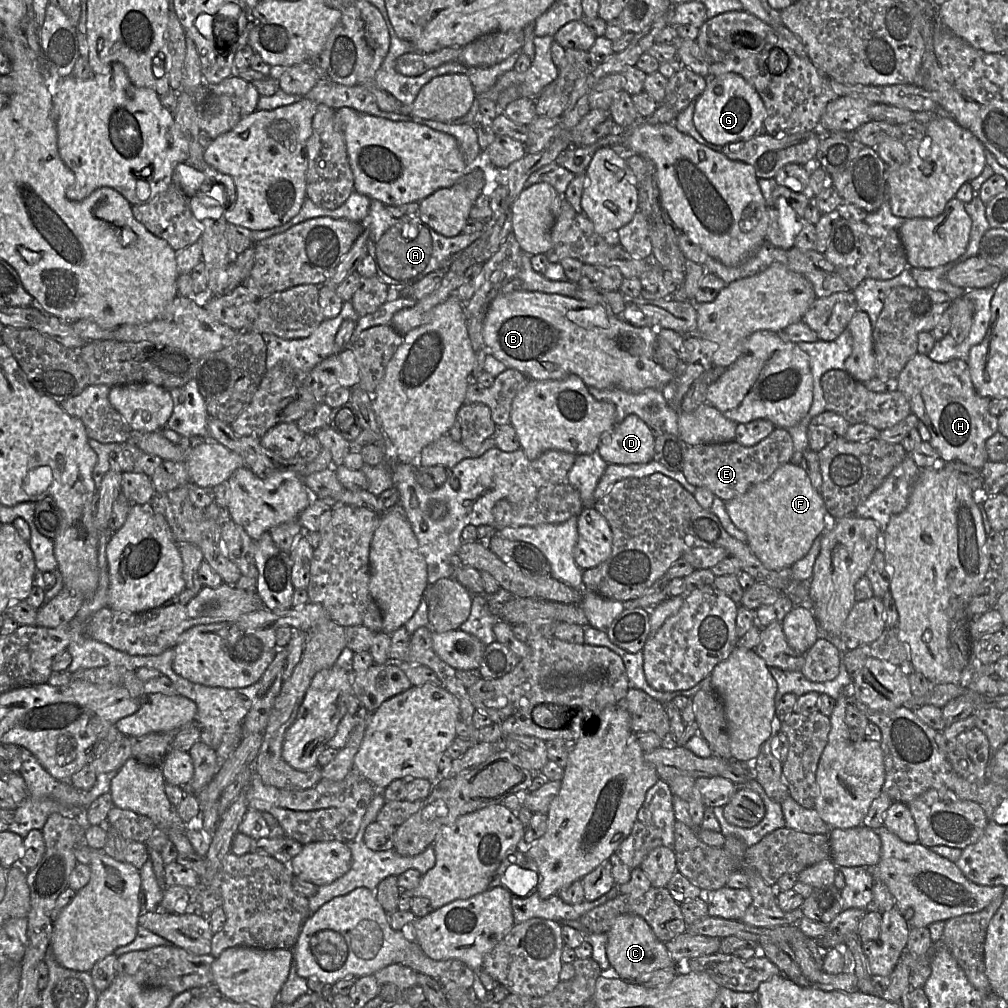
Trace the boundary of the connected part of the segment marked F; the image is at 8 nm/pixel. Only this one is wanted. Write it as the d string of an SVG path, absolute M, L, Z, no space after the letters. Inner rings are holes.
M800 463L783 464L767 480L752 486L744 494L726 501L725 508L733 524L747 535L747 544L753 554L770 570L791 567L808 553L814 539L825 532L824 517L827 509L823 497L820 491L812 486Z

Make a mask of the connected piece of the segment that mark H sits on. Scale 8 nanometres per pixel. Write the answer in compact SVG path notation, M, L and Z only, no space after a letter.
M916 353L904 366L897 377L898 388L907 399L911 413L922 421L929 433L929 443L939 454L942 462L960 461L980 470L988 461L985 443L998 431L998 418L989 412L990 398L981 397L975 391L968 365L961 359L952 359L945 363L931 360L927 355Z

